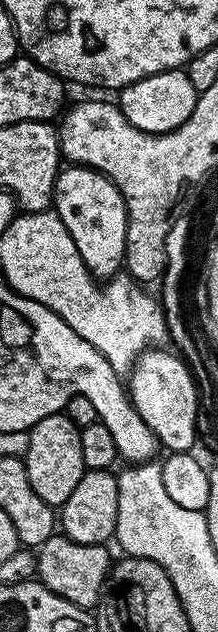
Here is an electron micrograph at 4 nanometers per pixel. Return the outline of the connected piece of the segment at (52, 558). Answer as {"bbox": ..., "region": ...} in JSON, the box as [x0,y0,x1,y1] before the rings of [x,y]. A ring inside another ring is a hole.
{"bbox":[37,532,112,608],"region":[[[55,532],[44,545],[37,547],[37,581],[48,587],[56,596],[83,608],[97,607],[98,599],[106,588],[112,561],[105,545],[76,544],[61,532]]]}

